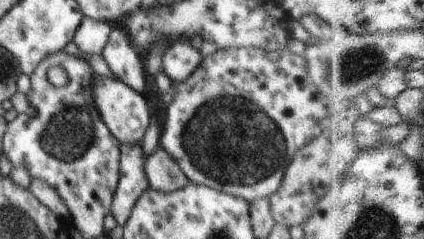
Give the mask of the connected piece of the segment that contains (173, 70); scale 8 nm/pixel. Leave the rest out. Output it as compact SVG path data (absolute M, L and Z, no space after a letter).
M176 41L166 49L162 69L172 82L185 81L202 62L201 51L191 43Z

